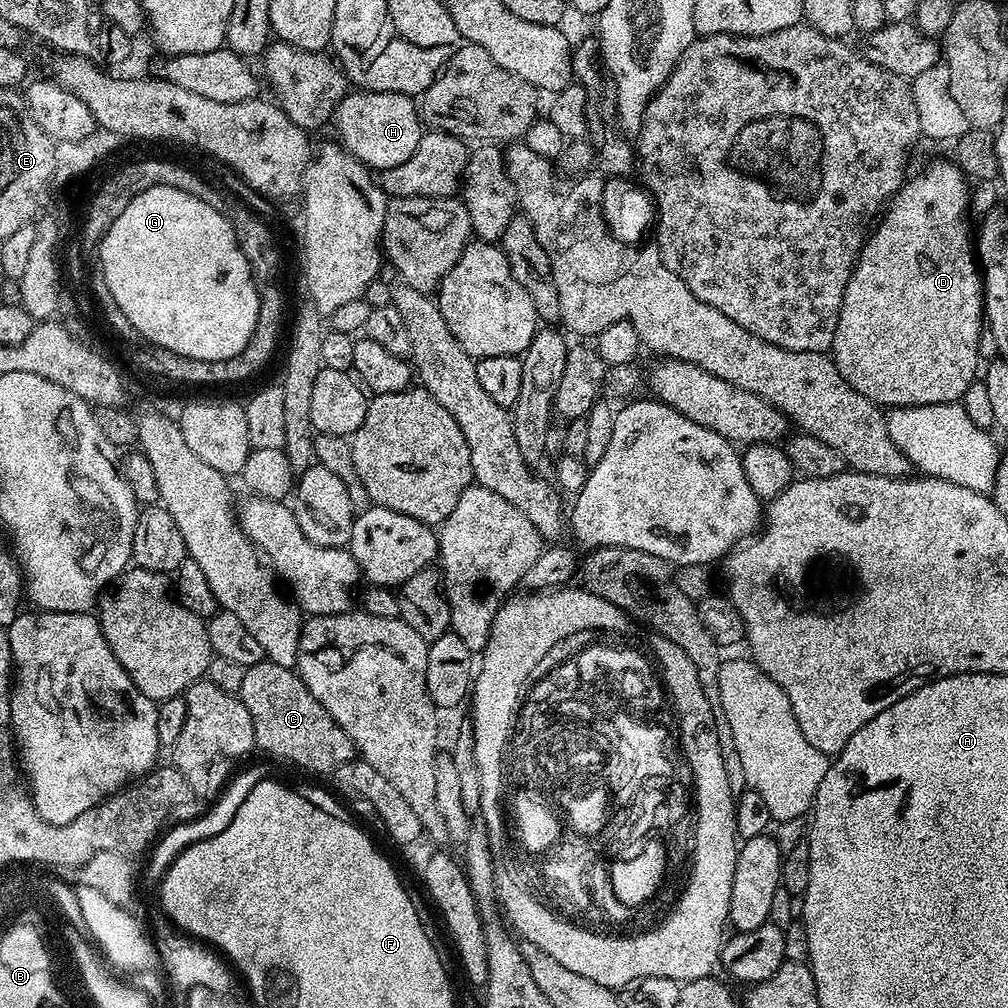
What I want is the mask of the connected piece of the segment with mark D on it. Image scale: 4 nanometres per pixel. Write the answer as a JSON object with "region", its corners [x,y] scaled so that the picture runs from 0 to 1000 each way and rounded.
{"region":[[[943,158],[929,159],[906,179],[905,176],[898,178],[893,184],[893,189],[885,195],[879,209],[872,215],[873,223],[871,218],[861,237],[857,239],[857,246],[843,272],[843,280],[839,280],[839,292],[835,296],[831,323],[827,327],[827,339],[823,346],[831,371],[835,371],[835,375],[839,375],[839,379],[843,379],[843,383],[847,383],[851,391],[855,391],[855,395],[863,395],[863,399],[881,407],[906,405],[908,401],[946,401],[955,398],[958,387],[969,377],[970,366],[974,361],[971,353],[971,331],[978,324],[976,276],[966,249],[966,230],[963,225],[960,227],[960,214],[962,215],[962,183],[956,171]]]}

